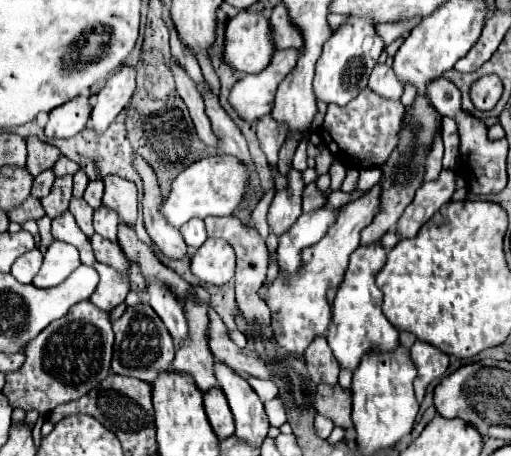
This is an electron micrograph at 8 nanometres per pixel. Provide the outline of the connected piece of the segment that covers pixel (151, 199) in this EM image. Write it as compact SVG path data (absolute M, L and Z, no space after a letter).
M134 154L134 168L138 170L142 182L144 182L144 198L142 198L142 210L144 210L144 226L152 238L152 242L170 258L182 258L188 250L182 234L178 228L170 226L160 212L160 206L164 202L158 182L156 182L156 174L150 168L150 164L146 160L142 160L142 156Z

